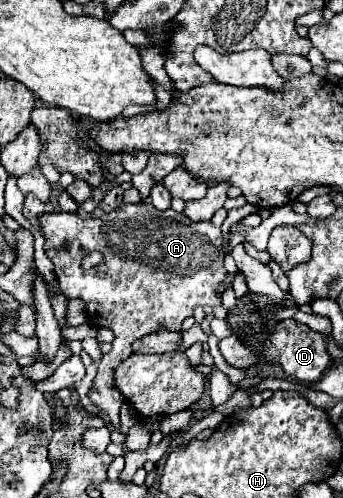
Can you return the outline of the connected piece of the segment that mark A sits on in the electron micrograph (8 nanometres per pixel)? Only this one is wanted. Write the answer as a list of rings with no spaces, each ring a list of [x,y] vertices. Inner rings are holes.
[[[150,202],[140,204],[122,204],[118,210],[104,214],[102,218],[80,218],[76,212],[56,212],[56,214],[42,214],[40,226],[46,238],[46,254],[54,262],[54,274],[58,276],[60,290],[68,298],[82,298],[86,302],[88,322],[94,326],[106,326],[114,332],[116,340],[112,344],[112,350],[104,354],[98,374],[92,380],[92,388],[88,392],[88,398],[94,406],[104,410],[110,418],[110,422],[118,428],[118,412],[124,402],[122,394],[114,386],[112,372],[114,368],[130,356],[130,344],[146,334],[152,334],[160,328],[160,324],[166,330],[180,330],[184,318],[194,314],[194,308],[198,306],[220,306],[222,296],[218,294],[218,286],[228,278],[228,272],[224,270],[224,252],[222,252],[222,234],[220,228],[216,228],[212,222],[190,222],[190,218],[184,216],[184,212],[176,210],[154,210]],[[60,244],[68,244],[68,252],[54,254],[54,248]],[[82,248],[100,250],[104,254],[104,260],[100,266],[82,270]]]

